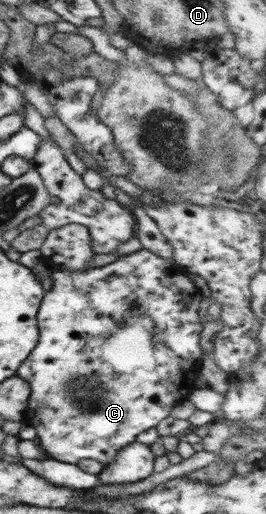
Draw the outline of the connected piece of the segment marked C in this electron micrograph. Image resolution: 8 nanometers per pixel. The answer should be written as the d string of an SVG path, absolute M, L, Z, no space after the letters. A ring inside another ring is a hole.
M140 249L126 257L101 267L90 268L86 272L70 272L70 270L53 270L51 273L52 288L45 291L44 298L37 312L37 325L39 328L39 340L34 350L28 354L26 360L16 370L18 377L26 380L31 387L29 406L25 413L25 421L28 426L36 430L36 442L39 448L45 451L48 458L78 465L80 459L95 459L103 468L112 465L120 450L133 444L142 432L155 428L162 420L169 417L174 407L189 400L192 392L198 388L201 377L202 347L200 336L203 323L198 317L198 306L203 299L197 290L196 294L184 294L180 288L170 284L166 278L170 274L170 268L174 265L172 260L164 260L158 254L148 249ZM110 336L116 338L118 348L110 348Z

